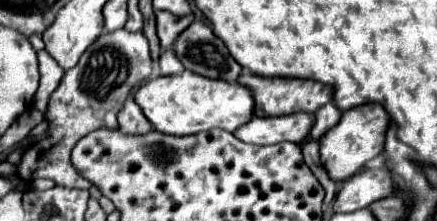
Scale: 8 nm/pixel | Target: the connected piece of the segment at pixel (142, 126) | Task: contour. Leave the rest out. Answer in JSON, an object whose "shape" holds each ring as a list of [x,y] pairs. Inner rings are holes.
{"shape":[[[134,94],[128,96],[122,112],[118,114],[118,124],[126,134],[146,134],[152,130],[152,124],[146,120],[146,116],[142,116],[142,110],[138,108]]]}

